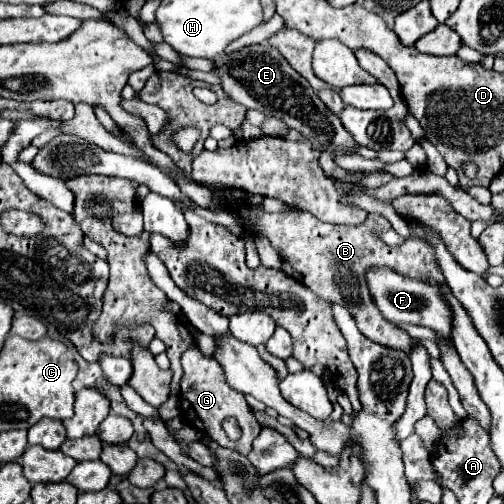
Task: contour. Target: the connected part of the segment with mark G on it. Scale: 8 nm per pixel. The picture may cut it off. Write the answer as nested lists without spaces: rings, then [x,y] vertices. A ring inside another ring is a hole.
[[[198,346],[186,350],[182,354],[182,368],[184,368],[184,376],[182,376],[182,392],[180,392],[180,410],[182,410],[182,416],[184,420],[196,428],[198,432],[202,432],[204,436],[216,440],[220,446],[224,448],[232,448],[232,450],[238,450],[240,454],[248,454],[250,448],[252,448],[252,442],[254,438],[260,434],[262,426],[256,422],[256,418],[252,416],[246,400],[244,400],[244,394],[236,392],[234,388],[228,386],[226,382],[226,376],[224,376],[224,370],[220,368],[220,364],[214,360],[214,358],[206,358]],[[224,418],[236,418],[240,428],[242,428],[242,438],[238,442],[232,442],[224,430],[222,430],[222,420]]]

